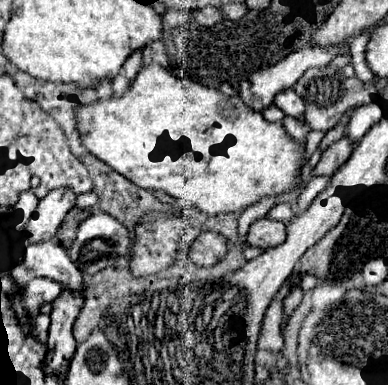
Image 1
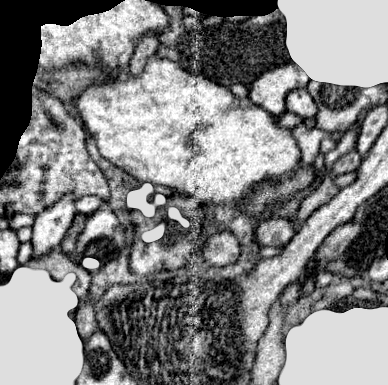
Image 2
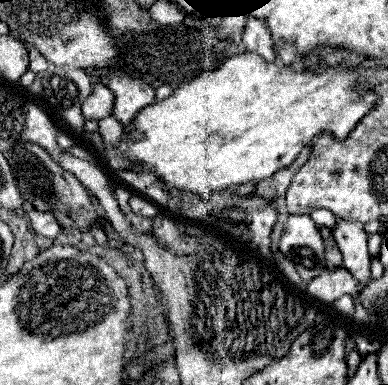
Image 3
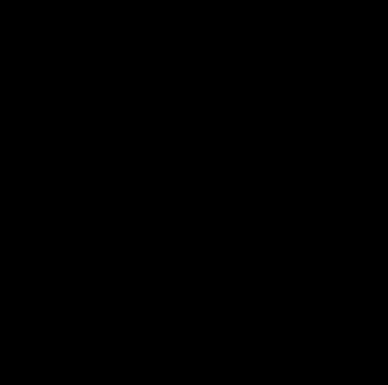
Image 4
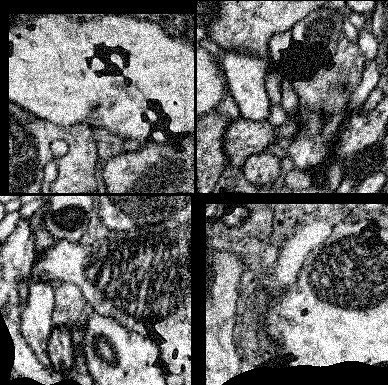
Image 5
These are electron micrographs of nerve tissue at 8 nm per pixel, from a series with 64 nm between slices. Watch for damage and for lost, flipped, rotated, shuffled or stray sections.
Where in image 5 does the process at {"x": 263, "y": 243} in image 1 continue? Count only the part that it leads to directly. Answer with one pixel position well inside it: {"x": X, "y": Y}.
{"x": 261, "y": 170}

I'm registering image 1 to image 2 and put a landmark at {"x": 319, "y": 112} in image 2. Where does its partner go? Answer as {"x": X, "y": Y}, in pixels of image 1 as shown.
{"x": 307, "y": 109}

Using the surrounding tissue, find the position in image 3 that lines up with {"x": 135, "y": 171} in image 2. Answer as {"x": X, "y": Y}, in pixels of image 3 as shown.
{"x": 264, "y": 174}

